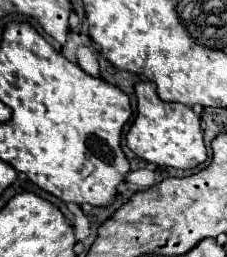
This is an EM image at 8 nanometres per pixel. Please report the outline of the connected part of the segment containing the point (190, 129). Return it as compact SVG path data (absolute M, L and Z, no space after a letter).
M141 81L135 85L137 117L127 133L127 147L141 159L175 169L195 169L207 159L201 121L191 107L181 103L163 103L155 93L155 83Z

